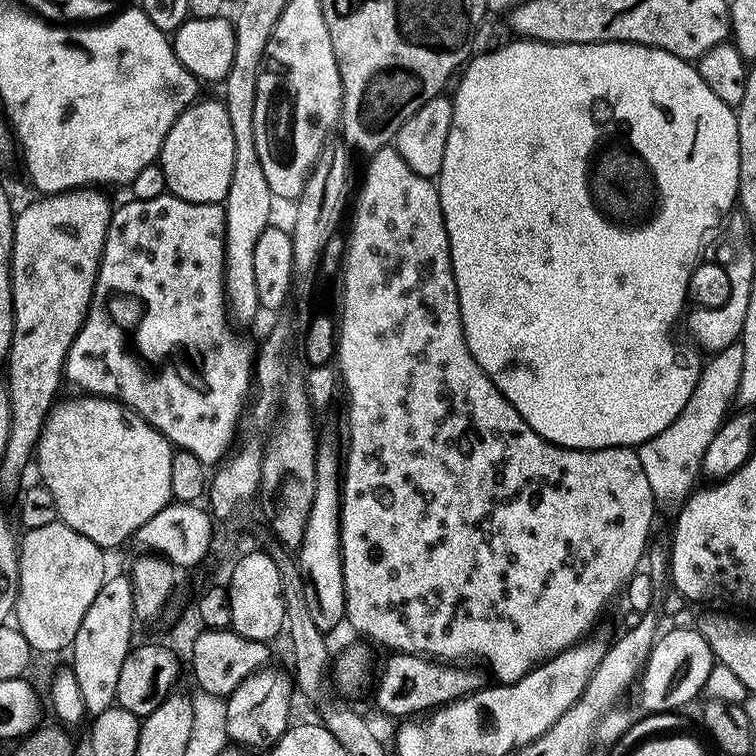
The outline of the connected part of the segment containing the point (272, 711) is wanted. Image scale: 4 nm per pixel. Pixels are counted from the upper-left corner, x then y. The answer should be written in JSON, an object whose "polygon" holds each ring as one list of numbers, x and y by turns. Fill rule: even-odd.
{"polygon":[[266,670,262,672,258,680,256,676,251,676,228,700,227,734,229,741,233,745,238,744,250,750,265,750,266,752,274,748,275,744,288,732,290,728,289,714,294,709,294,699,296,696,295,683,289,675,287,677,280,672,272,671,273,670]]}

